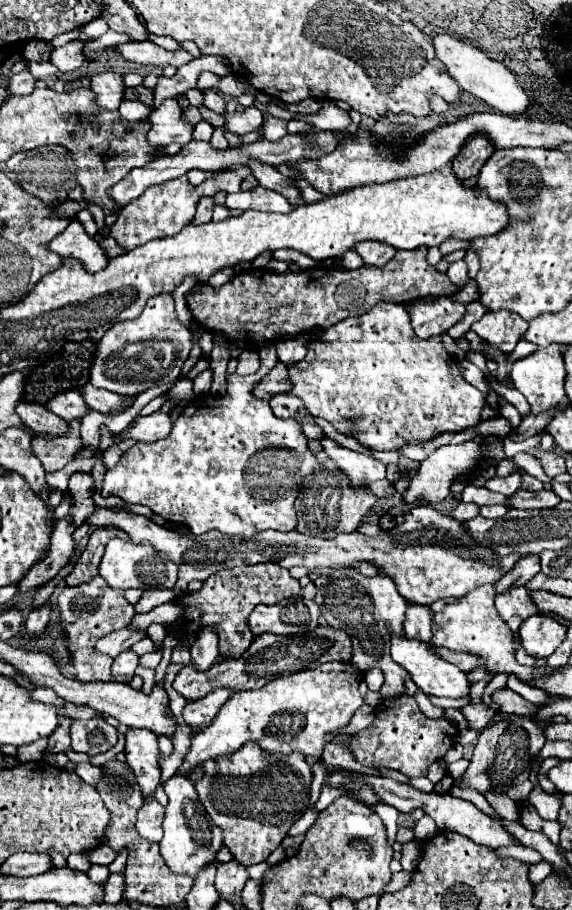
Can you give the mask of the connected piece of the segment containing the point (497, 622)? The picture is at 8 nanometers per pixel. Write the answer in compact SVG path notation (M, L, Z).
M482 584L470 594L458 598L454 604L448 604L442 612L432 614L432 646L440 648L450 648L456 652L474 652L484 658L486 670L496 668L498 672L512 674L520 680L532 680L538 676L548 676L554 672L554 668L528 668L520 666L512 654L512 630L508 624L498 616L498 610L494 606L494 586L492 584Z

